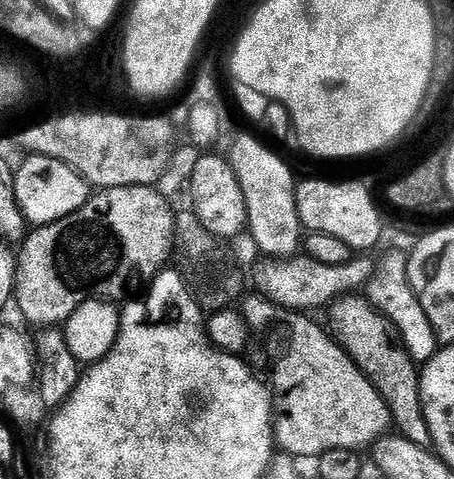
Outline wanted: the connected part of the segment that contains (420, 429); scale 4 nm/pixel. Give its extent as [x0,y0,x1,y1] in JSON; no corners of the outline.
[332,297,433,448]

